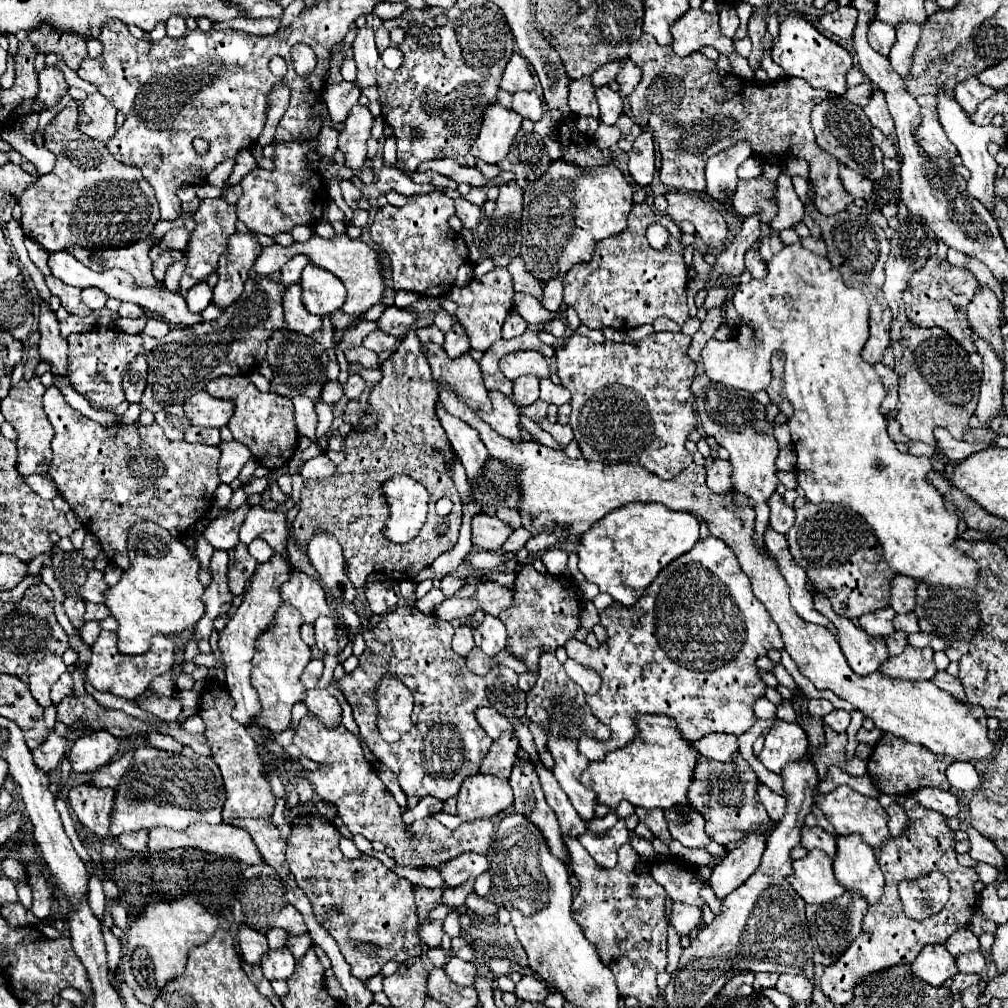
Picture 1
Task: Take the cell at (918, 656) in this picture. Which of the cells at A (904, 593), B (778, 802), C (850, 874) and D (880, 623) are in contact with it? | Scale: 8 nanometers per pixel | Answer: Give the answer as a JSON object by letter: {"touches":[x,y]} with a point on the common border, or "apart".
{"A":"apart","B":"apart","C":"apart","D":"apart"}

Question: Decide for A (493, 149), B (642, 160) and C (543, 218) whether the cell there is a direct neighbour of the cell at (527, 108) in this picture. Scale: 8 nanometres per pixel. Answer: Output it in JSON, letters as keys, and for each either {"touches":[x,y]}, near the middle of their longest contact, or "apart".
{"A":{"touches":[518,113]},"B":"apart","C":"apart"}

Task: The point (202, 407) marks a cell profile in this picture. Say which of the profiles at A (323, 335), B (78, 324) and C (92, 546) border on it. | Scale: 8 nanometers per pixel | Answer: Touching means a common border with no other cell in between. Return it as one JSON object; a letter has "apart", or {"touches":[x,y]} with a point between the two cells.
{"A":"apart","B":"apart","C":"apart"}

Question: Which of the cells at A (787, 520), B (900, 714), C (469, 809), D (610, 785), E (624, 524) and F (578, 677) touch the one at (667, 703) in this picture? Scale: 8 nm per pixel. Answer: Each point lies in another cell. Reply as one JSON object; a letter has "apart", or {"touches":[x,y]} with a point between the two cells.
{"A":"apart","B":{"touches":[751,587]},"C":"apart","D":{"touches":[636,732]},"E":{"touches":[656,576]},"F":{"touches":[592,669]}}

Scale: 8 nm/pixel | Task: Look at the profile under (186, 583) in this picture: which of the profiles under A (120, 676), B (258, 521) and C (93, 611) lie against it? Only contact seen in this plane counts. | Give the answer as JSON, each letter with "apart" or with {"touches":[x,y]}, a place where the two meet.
{"A":{"touches":[139,653]},"B":"apart","C":{"touches":[107,608]}}

